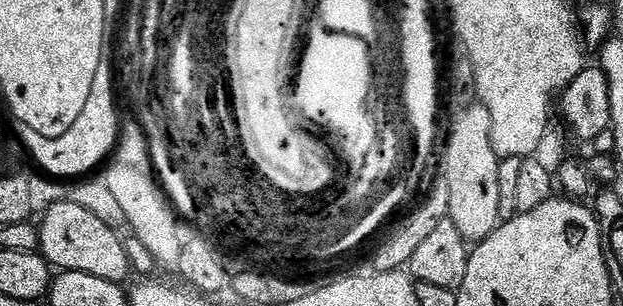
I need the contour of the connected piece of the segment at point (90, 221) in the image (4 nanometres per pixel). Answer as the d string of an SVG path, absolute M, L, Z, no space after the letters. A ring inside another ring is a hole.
M71 200L51 207L45 219L39 222L40 257L50 267L58 266L58 271L61 272L91 274L108 282L124 283L124 278L131 274L131 265L122 239L117 239L116 232L107 223L96 218L95 214Z

